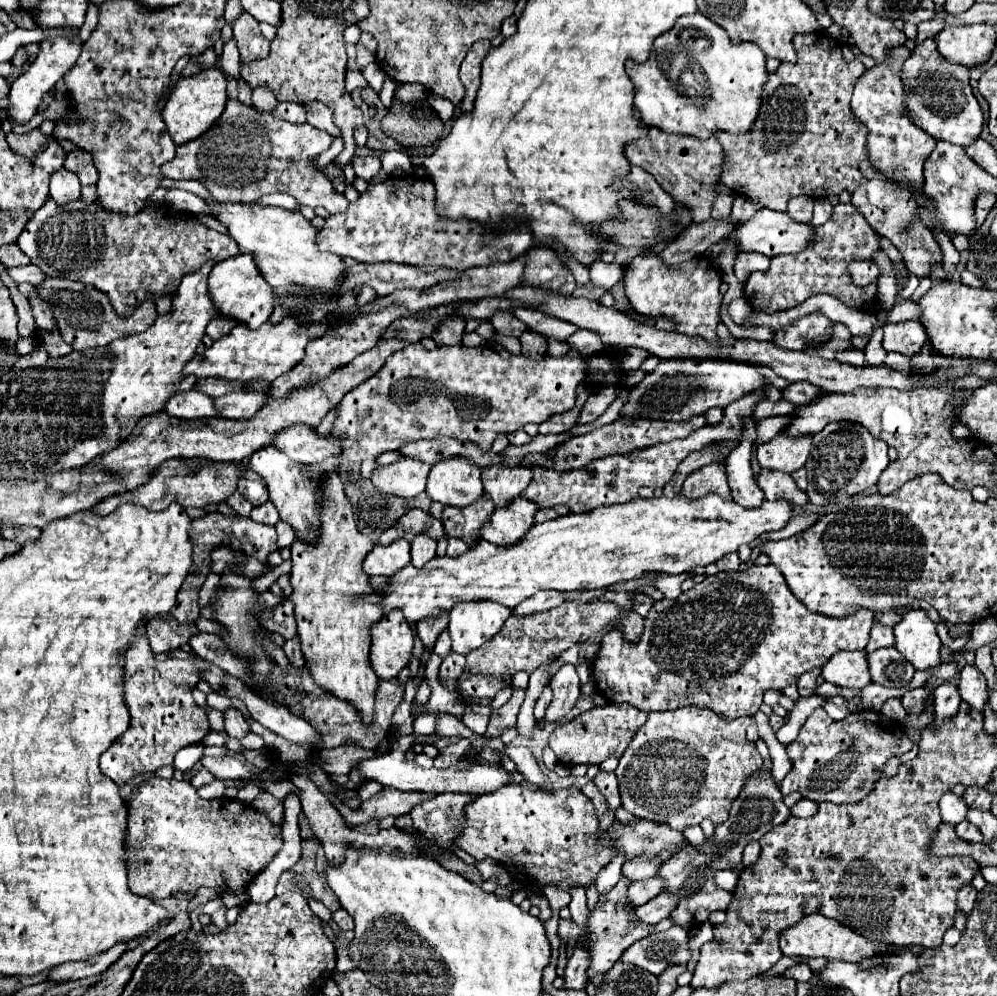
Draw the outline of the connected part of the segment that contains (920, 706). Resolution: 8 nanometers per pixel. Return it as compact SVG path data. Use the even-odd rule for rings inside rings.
M919 687L919 689L911 689L903 695L903 707L907 709L907 713L913 713L913 715L919 715L925 711L925 705L927 705L927 699L929 699L929 693L927 689Z

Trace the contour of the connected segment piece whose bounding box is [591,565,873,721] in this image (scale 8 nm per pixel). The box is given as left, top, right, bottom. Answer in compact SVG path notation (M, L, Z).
M749 565L743 571L737 573L719 573L713 577L705 577L703 583L695 585L693 589L685 591L679 595L679 599L671 601L671 599L661 599L651 607L651 613L645 617L645 633L641 635L641 641L637 645L631 645L627 641L623 641L623 635L619 633L619 629L611 629L603 635L601 639L601 647L597 651L597 657L593 659L591 665L591 679L597 687L597 693L601 693L609 703L629 703L635 705L637 709L643 711L673 711L679 707L709 707L713 709L717 715L721 715L725 721L733 721L739 717L751 717L759 711L761 701L763 701L763 693L769 689L781 691L787 685L797 683L799 675L813 669L813 667L823 667L833 653L837 651L863 651L867 641L869 641L869 631L873 625L873 613L867 609L859 609L859 613L855 613L853 617L845 617L845 619L831 619L831 617L823 617L819 613L811 613L807 611L807 607L789 591L783 573L775 567L775 565Z

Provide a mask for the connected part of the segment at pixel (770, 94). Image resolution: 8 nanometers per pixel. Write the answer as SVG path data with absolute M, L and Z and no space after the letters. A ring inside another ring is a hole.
M823 31L807 33L807 35L795 35L795 51L797 51L797 63L781 63L777 73L769 75L767 87L765 87L765 99L759 111L759 117L753 125L753 131L747 135L731 135L731 133L715 133L717 141L725 149L725 165L721 183L729 187L731 191L759 201L761 209L773 209L773 211L785 211L787 201L797 195L809 195L813 199L823 199L829 195L839 195L841 191L851 193L851 203L859 209L859 213L867 219L867 223L901 251L903 261L907 261L907 269L919 279L929 277L933 267L943 261L941 247L935 239L935 235L929 229L923 229L921 225L915 225L911 233L903 233L903 221L911 221L911 213L915 213L917 203L911 203L911 195L907 189L903 189L895 181L887 181L881 173L875 173L871 169L871 163L867 161L865 143L867 143L867 129L859 125L851 117L851 93L857 79L867 71L861 61L845 61L841 55L839 41L831 39Z

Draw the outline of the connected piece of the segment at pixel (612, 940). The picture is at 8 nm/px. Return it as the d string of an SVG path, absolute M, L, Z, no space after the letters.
M621 879L607 895L599 895L599 903L597 903L595 911L591 911L591 915L589 915L589 929L585 931L585 937L581 937L581 929L573 921L563 921L563 919L559 921L559 935L565 943L581 941L581 939L589 941L589 949L591 949L589 979L595 973L607 973L631 943L647 937L653 931L653 927L649 927L649 925L631 925L633 909L623 909L623 897L627 897L627 889L629 889L629 883Z

